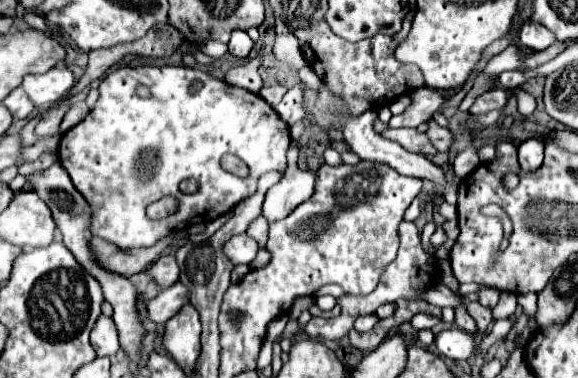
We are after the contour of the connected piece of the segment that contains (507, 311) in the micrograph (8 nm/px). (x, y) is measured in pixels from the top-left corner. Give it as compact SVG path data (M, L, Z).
M501 293L501 299L499 303L491 309L493 313L493 319L507 319L507 317L513 317L515 315L515 309L517 309L517 301L515 301L515 295L509 293Z

